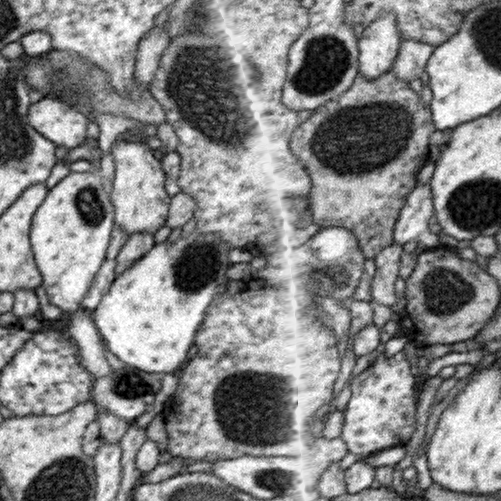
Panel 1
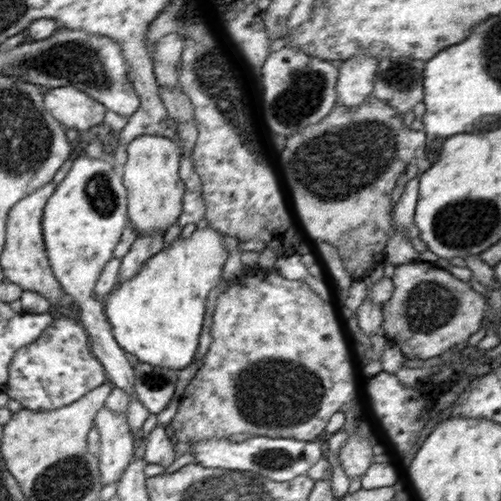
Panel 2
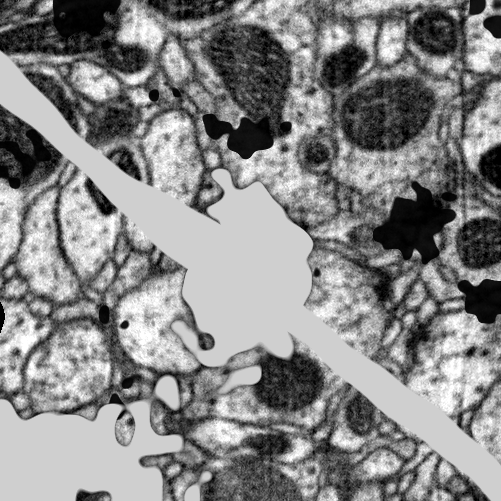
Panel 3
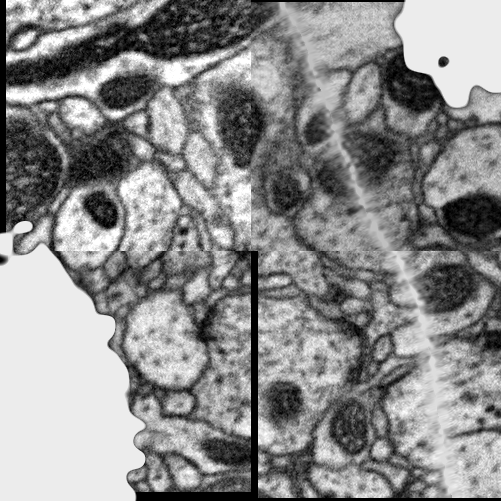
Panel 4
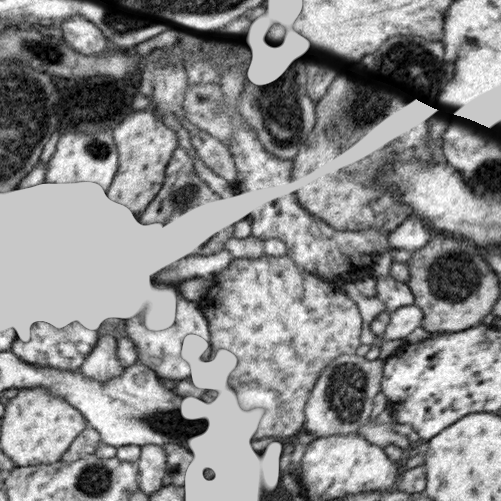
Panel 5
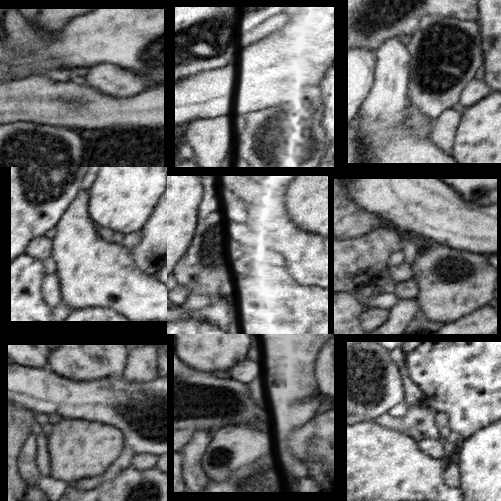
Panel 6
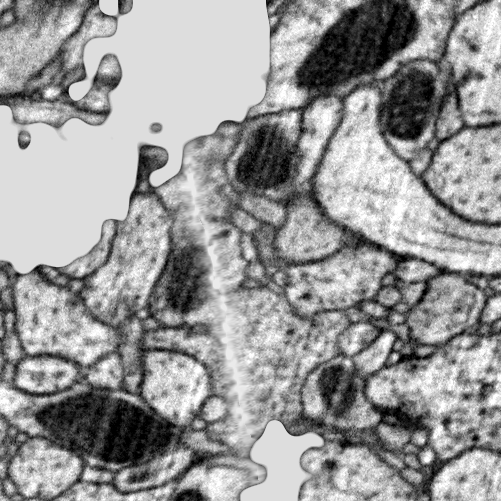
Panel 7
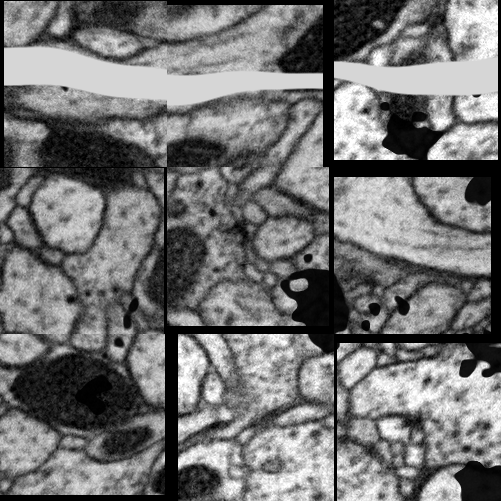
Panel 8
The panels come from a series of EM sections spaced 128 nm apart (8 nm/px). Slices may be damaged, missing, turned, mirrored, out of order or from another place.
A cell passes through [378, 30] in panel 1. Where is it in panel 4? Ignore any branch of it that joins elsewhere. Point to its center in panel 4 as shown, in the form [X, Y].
[365, 94]

